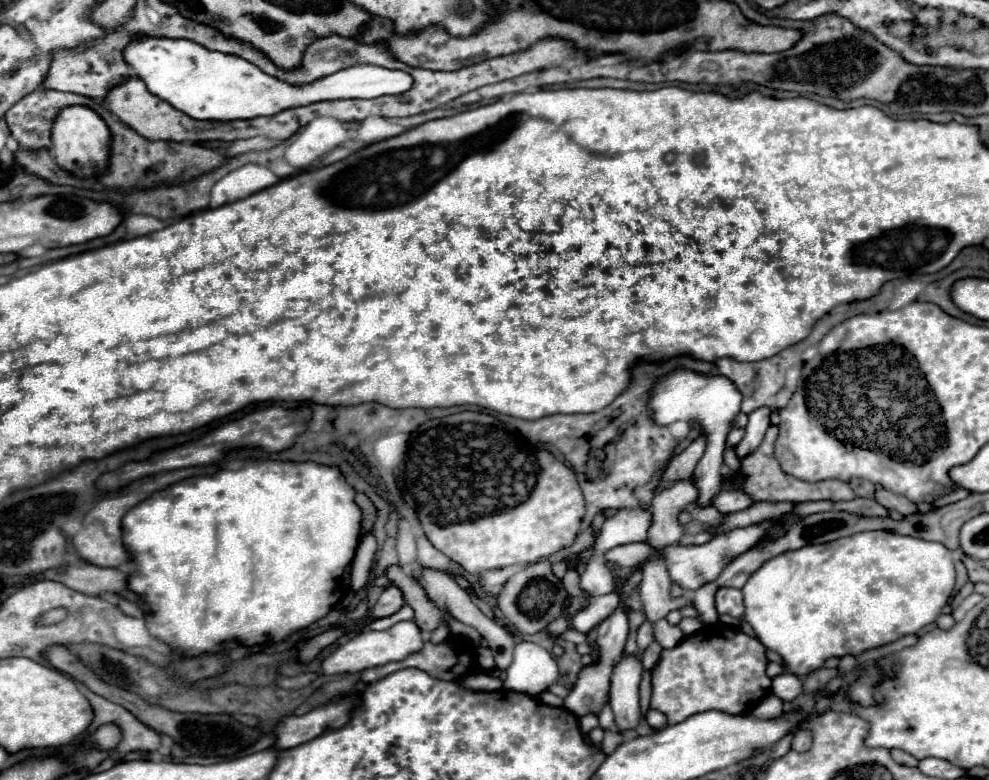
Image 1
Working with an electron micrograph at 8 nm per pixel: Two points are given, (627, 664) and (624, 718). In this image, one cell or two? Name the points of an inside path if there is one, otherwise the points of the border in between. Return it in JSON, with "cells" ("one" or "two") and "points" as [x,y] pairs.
{"cells":"one","points":[[625,691]]}

